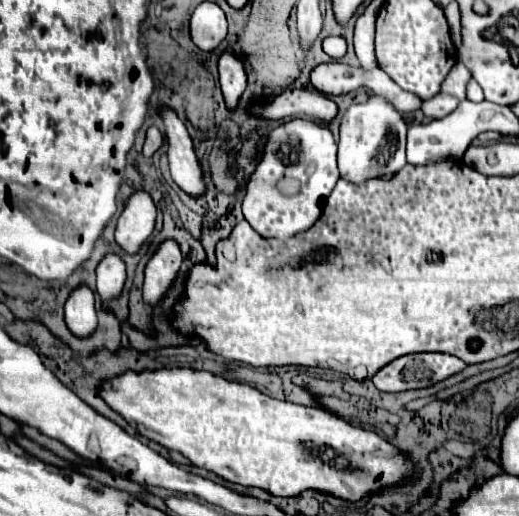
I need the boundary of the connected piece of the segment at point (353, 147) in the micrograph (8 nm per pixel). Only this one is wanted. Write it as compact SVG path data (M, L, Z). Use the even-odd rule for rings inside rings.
M369 94L367 102L353 104L347 108L339 126L339 172L343 180L351 184L363 184L371 178L393 176L405 166L403 150L393 150L395 146L399 146L395 142L405 142L405 140L403 138L399 140L397 136L389 136L389 134L401 134L397 130L389 132L389 126L407 126L407 124L403 116L395 110L395 106L379 94Z

